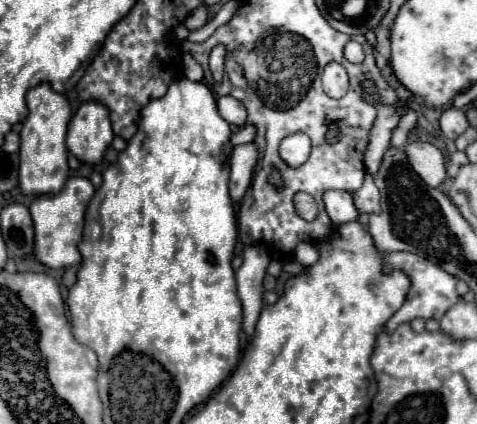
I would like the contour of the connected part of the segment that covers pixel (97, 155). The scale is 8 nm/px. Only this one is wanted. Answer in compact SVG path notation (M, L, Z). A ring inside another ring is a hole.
M97 100L83 102L69 122L67 148L81 162L97 164L103 160L107 146L113 140L109 108Z

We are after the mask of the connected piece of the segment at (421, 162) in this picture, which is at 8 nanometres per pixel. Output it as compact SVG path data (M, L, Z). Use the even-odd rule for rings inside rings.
M413 142L407 146L407 156L409 156L413 170L423 178L425 184L437 188L447 178L445 176L445 158L433 144Z

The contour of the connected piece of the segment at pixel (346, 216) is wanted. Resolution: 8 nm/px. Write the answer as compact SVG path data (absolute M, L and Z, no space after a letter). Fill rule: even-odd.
M327 190L323 194L323 202L325 202L325 210L335 226L357 218L357 210L355 210L355 204L353 204L353 198L349 192Z

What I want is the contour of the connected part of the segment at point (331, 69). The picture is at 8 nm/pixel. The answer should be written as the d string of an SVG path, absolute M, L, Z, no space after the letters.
M331 62L325 66L323 72L323 90L331 96L331 98L341 98L347 92L349 80L347 80L347 72L341 64Z

